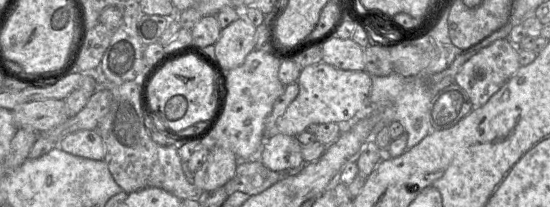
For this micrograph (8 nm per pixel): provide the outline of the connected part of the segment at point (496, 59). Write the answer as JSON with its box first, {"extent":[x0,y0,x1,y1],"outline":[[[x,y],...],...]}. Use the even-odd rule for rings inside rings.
{"extent":[455,38,520,108],"outline":[[[508,38],[481,49],[461,67],[455,82],[468,94],[474,108],[484,105],[520,68],[519,49]]]}

